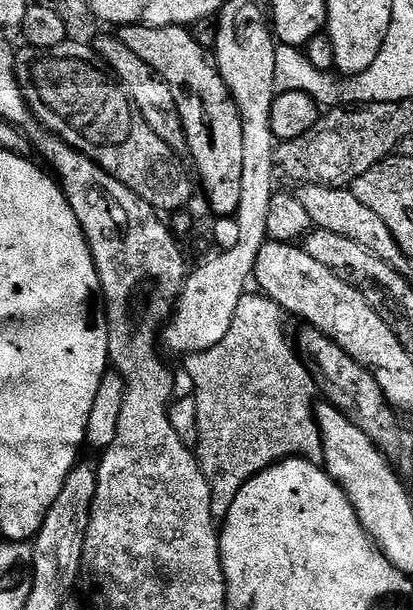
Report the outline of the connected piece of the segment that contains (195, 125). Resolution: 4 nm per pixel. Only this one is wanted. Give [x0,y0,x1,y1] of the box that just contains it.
[117,25,241,217]

